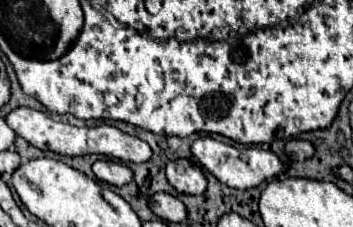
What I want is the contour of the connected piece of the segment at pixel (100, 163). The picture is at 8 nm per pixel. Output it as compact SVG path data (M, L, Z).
M96 160L92 164L92 172L98 180L112 184L112 186L124 186L132 180L132 172L128 166L116 162L116 160Z

